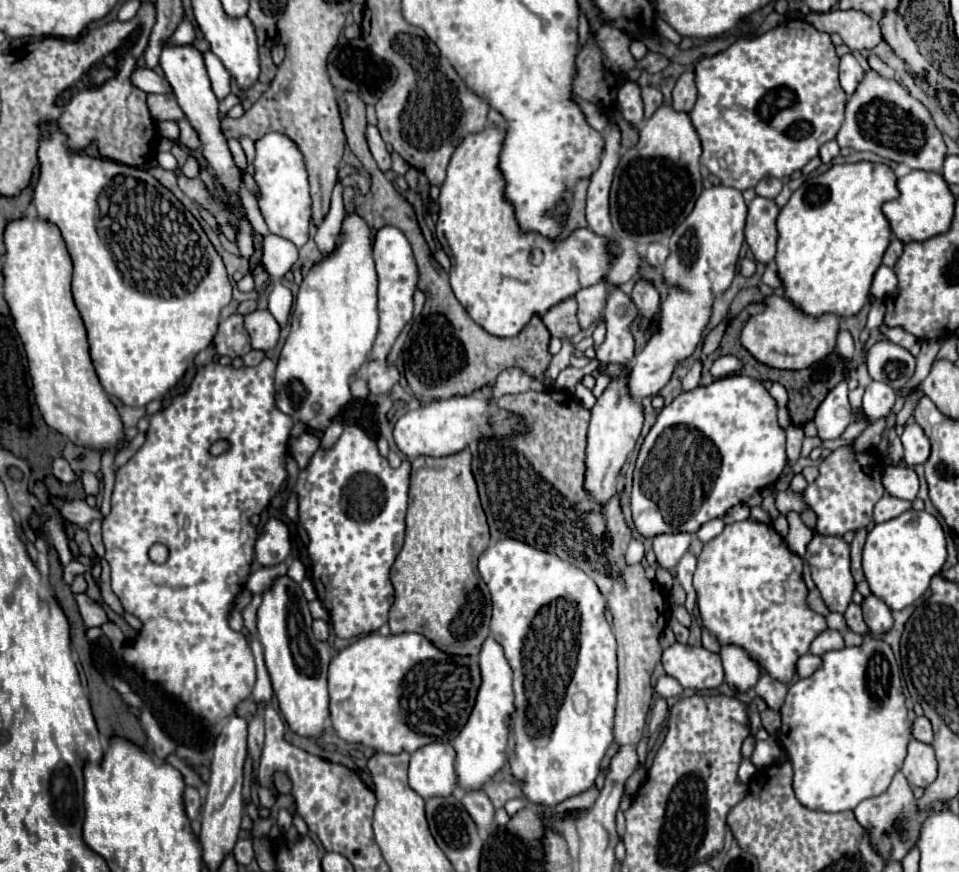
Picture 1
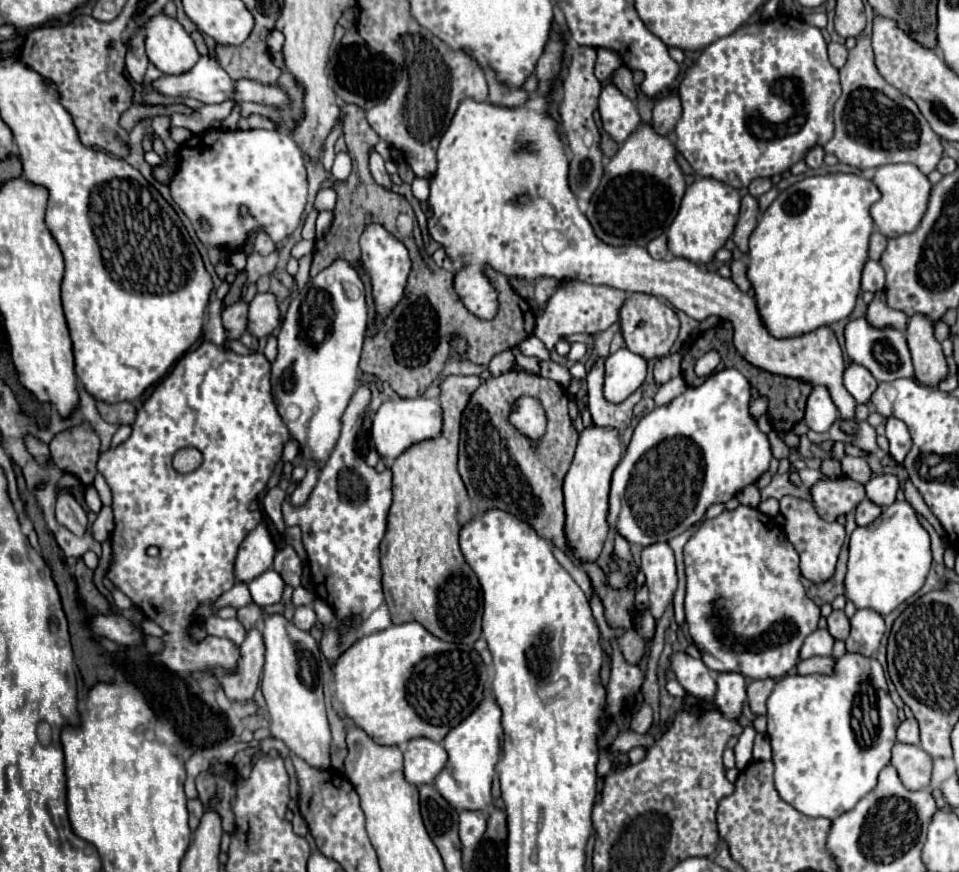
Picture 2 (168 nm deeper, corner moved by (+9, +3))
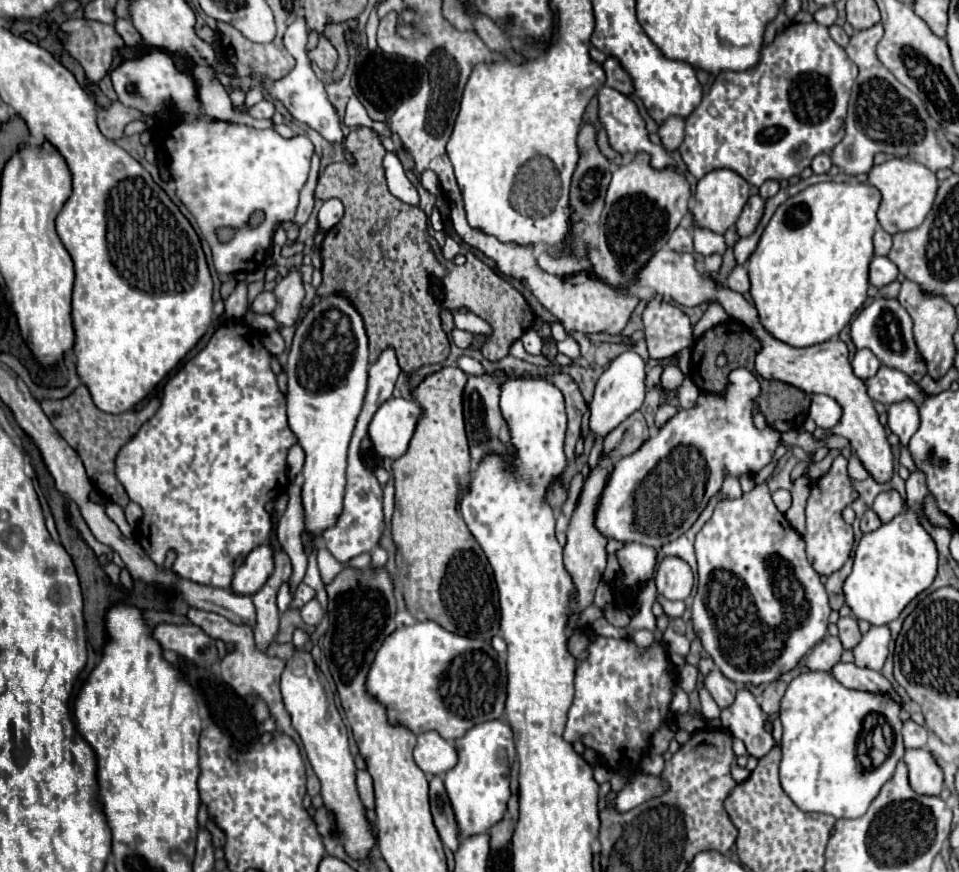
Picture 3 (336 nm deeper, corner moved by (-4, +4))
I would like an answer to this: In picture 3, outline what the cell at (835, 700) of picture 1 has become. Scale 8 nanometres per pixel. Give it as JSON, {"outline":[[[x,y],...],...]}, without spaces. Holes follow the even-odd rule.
{"outline":[[[804,672],[798,678],[794,678],[780,702],[780,720],[784,726],[782,734],[782,760],[780,760],[780,784],[784,792],[790,796],[790,800],[804,812],[824,812],[832,814],[836,818],[860,818],[866,814],[872,800],[878,796],[880,788],[892,778],[894,768],[898,760],[904,756],[904,744],[902,744],[902,720],[898,718],[900,706],[892,702],[888,694],[872,694],[872,692],[860,692],[850,690],[842,686],[832,674],[828,672]],[[876,712],[882,714],[894,732],[894,746],[888,758],[882,762],[882,766],[874,770],[862,770],[858,758],[856,758],[856,740],[862,728],[862,720],[866,714]]]}

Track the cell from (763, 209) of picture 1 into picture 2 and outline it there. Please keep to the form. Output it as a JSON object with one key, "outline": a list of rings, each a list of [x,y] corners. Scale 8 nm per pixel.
{"outline":[[[745,195],[741,199],[741,213],[739,213],[739,221],[735,225],[733,231],[733,241],[739,247],[741,253],[749,253],[749,235],[753,233],[755,225],[757,225],[757,217],[759,217],[759,203],[753,195]]]}

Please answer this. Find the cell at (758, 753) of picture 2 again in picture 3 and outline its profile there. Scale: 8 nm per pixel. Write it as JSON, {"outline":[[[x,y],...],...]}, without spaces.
{"outline":[[[738,690],[732,706],[722,710],[722,726],[746,744],[754,758],[762,758],[774,746],[774,738],[764,728],[764,712],[748,690]]]}

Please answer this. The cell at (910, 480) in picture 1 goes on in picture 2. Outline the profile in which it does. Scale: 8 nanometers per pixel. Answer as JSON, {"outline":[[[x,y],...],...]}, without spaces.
{"outline":[[[881,473],[873,477],[869,483],[865,483],[867,499],[871,499],[875,505],[887,507],[895,501],[895,495],[899,491],[899,479],[891,473]]]}

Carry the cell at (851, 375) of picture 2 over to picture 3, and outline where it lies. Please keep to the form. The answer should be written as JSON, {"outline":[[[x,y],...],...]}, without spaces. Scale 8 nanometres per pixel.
{"outline":[[[856,350],[854,358],[852,358],[852,370],[858,378],[866,380],[866,378],[874,376],[878,372],[878,368],[880,368],[880,362],[870,350]]]}

